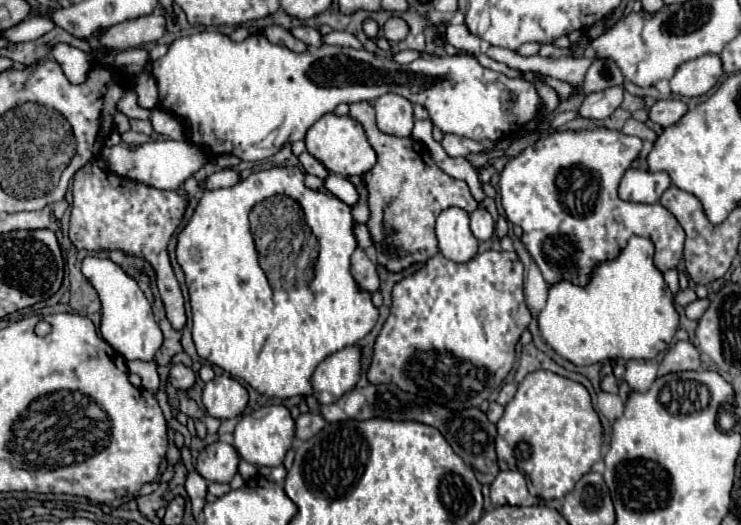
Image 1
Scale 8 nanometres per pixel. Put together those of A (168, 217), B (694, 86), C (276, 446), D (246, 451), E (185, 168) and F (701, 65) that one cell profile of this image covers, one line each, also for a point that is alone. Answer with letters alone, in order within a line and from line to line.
A
B F
C D
E

